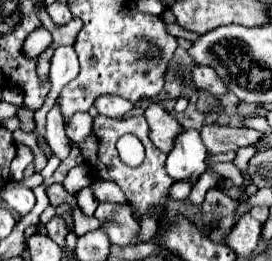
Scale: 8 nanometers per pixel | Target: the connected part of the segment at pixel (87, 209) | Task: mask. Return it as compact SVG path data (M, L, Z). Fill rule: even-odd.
M91 187L83 188L76 194L76 198L82 212L89 217L93 216L98 206L98 201L94 197Z

